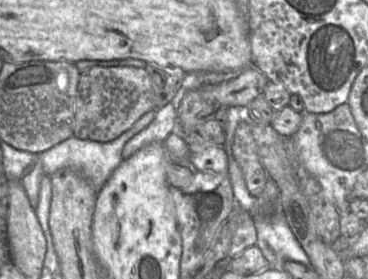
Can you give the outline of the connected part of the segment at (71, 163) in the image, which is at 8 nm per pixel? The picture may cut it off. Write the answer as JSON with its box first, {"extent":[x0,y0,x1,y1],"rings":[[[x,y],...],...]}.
{"extent":[40,110,156,192],"rings":[[[152,110],[143,115],[130,129],[110,142],[82,140],[71,136],[53,148],[40,154],[40,160],[46,175],[52,175],[63,168],[79,172],[99,192],[113,171],[123,161],[122,149],[126,142],[135,134],[145,129],[155,118],[156,111]]]}

